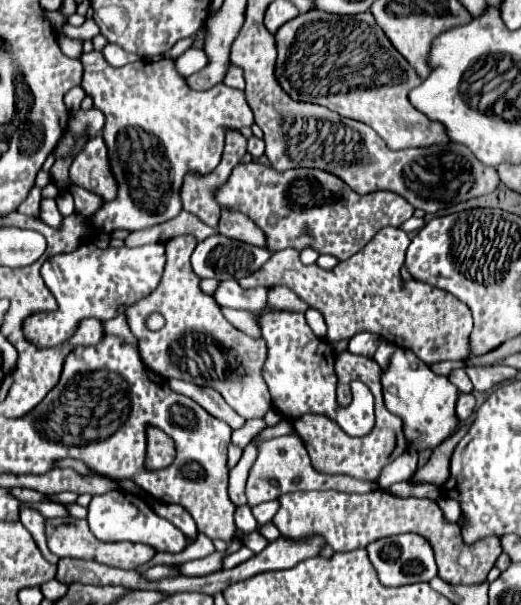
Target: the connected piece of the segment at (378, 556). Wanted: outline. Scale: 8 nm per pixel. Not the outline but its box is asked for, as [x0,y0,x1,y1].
[366,533,436,587]

